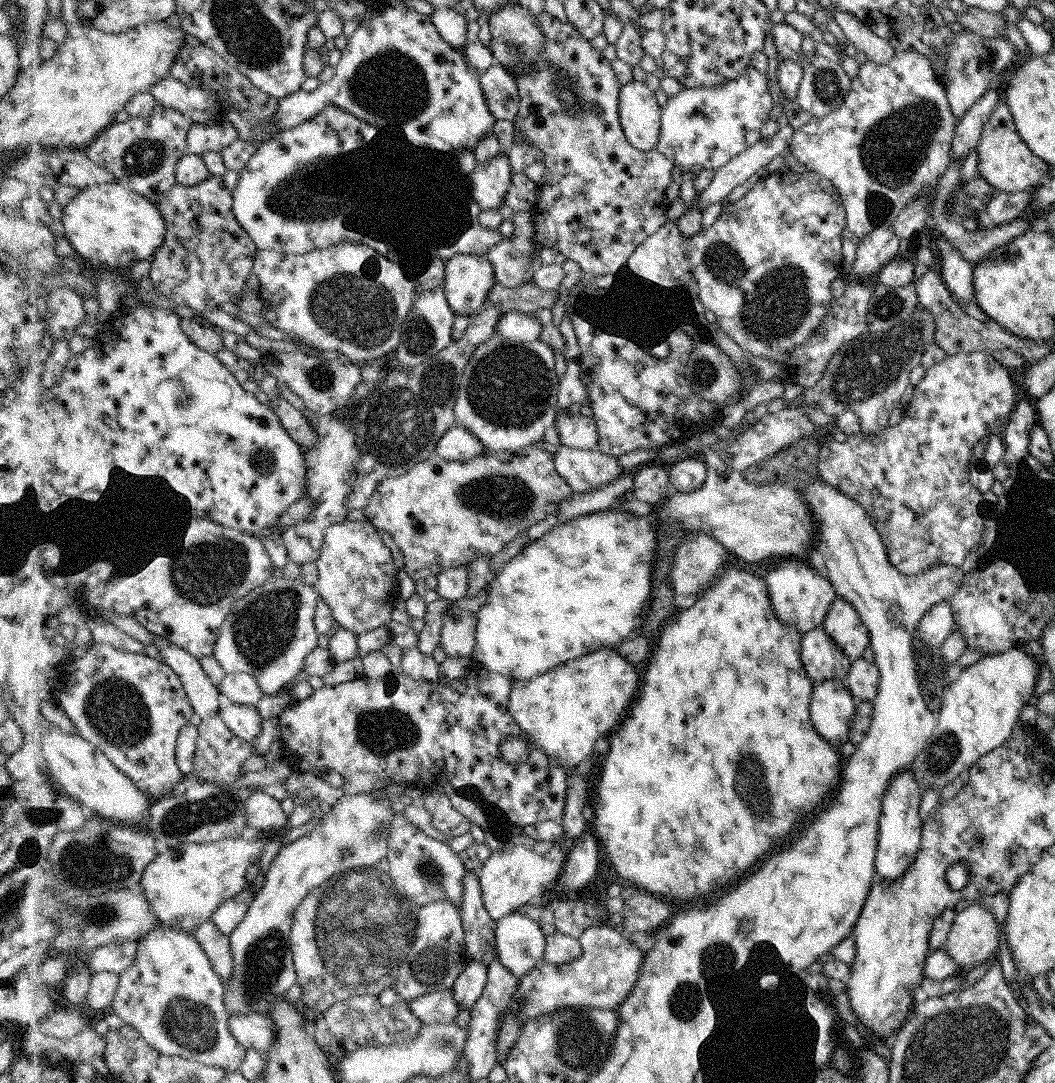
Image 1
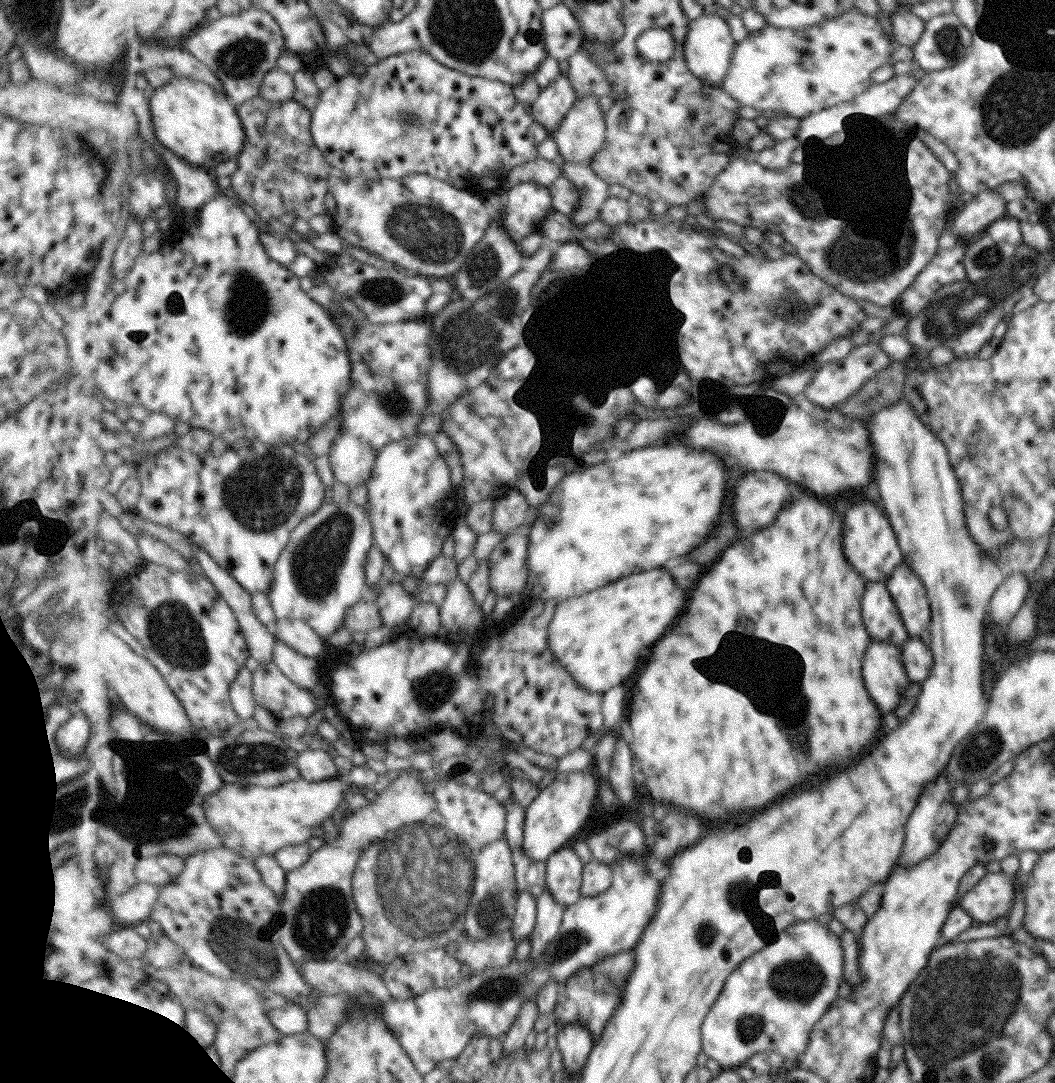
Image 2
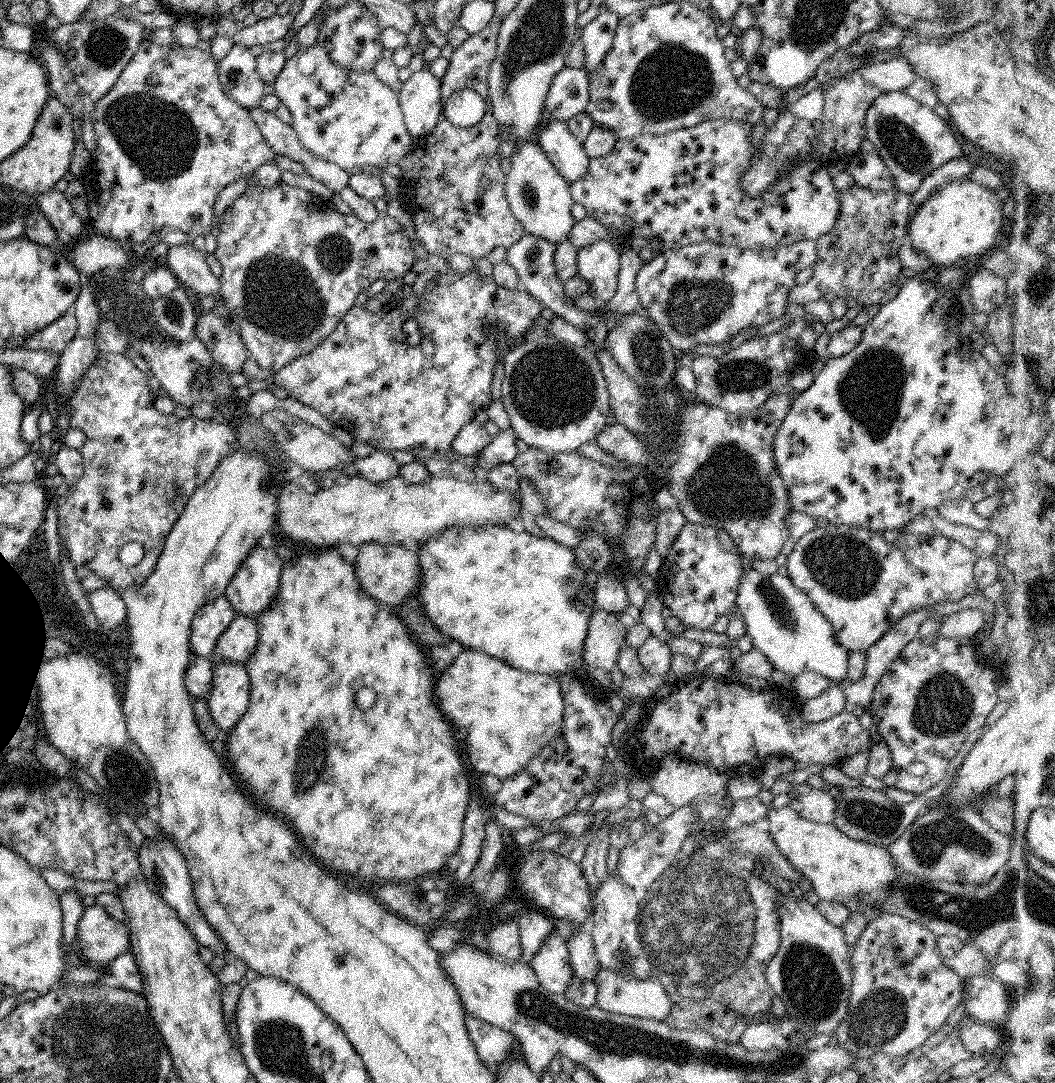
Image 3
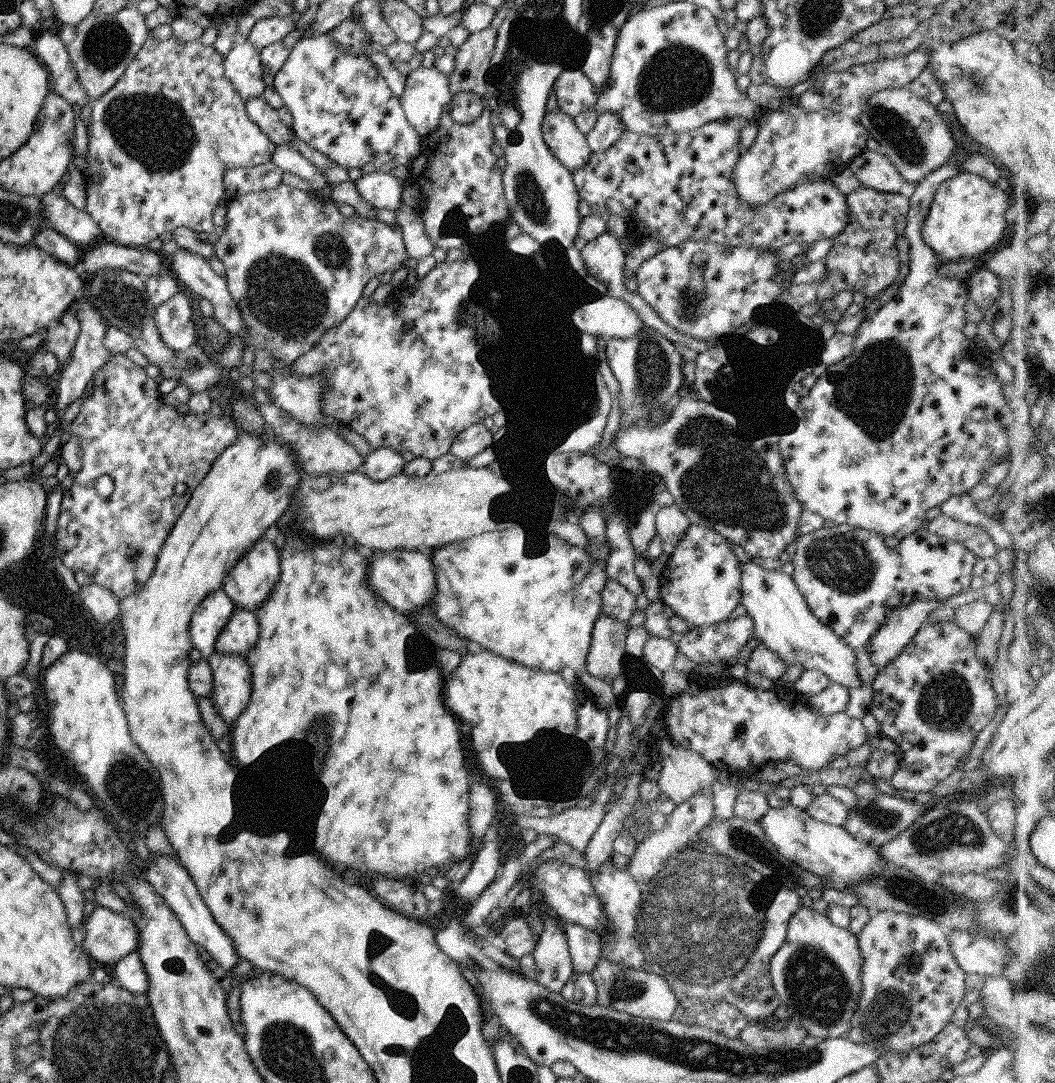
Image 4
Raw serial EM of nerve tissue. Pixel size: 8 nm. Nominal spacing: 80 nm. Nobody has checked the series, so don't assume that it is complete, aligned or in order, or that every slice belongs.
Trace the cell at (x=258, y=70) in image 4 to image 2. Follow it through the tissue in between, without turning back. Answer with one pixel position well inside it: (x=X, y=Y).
(x=946, y=38)

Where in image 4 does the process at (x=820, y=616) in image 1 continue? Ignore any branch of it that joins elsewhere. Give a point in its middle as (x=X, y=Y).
(x=248, y=583)

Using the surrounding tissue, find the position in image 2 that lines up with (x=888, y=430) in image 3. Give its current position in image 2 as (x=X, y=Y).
(x=225, y=339)

